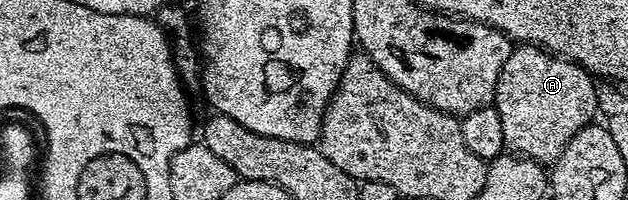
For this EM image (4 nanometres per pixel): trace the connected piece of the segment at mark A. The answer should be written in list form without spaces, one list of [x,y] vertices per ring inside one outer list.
[[[519,44],[510,52],[508,63],[504,63],[500,71],[492,102],[492,107],[500,115],[500,123],[504,123],[506,149],[519,157],[529,157],[531,161],[552,163],[560,151],[568,147],[568,139],[572,139],[576,131],[595,120],[598,113],[598,90],[595,78],[582,65],[577,65],[567,57],[548,53],[537,45]]]

